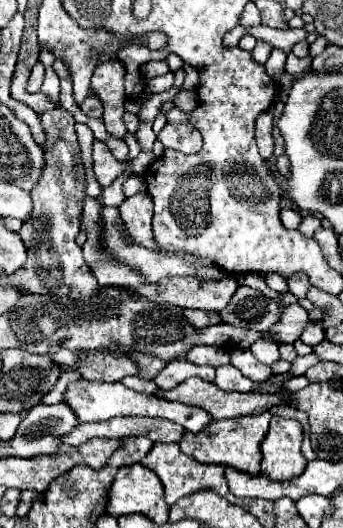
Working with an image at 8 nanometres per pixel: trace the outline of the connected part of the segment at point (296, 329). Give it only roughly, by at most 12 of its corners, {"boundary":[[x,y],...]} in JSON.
{"boundary":[[300,304],[284,308],[272,326],[280,342],[292,344],[316,320]]}

